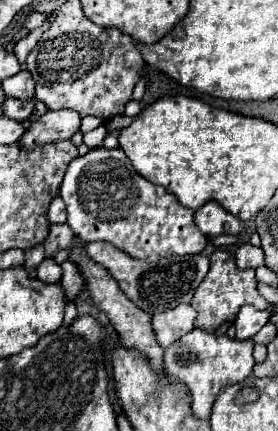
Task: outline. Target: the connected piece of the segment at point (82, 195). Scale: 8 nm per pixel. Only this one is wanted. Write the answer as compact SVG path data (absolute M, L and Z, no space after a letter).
M93 148L85 156L71 160L59 194L67 204L67 222L83 242L105 240L145 262L157 262L167 256L199 254L207 244L205 234L201 234L193 222L193 210L181 206L179 200L163 186L149 184L149 180L133 168L131 160L119 148Z

